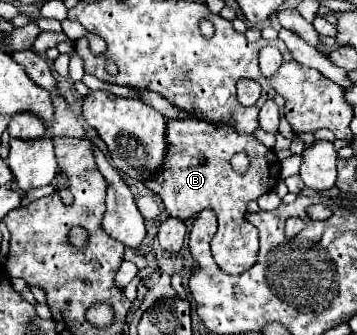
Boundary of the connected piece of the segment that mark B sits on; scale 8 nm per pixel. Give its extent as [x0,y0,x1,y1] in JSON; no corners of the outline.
[144,118,278,274]

